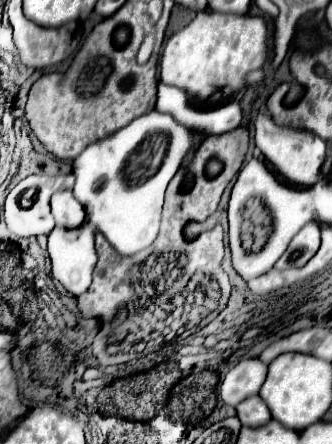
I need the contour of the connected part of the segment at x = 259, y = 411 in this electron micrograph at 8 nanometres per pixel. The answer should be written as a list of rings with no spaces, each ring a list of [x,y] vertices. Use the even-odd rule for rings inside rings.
[[[251,396],[251,398],[243,400],[237,406],[237,416],[239,416],[241,424],[247,428],[259,428],[271,420],[271,412],[265,406],[265,402],[261,400],[261,396]]]

